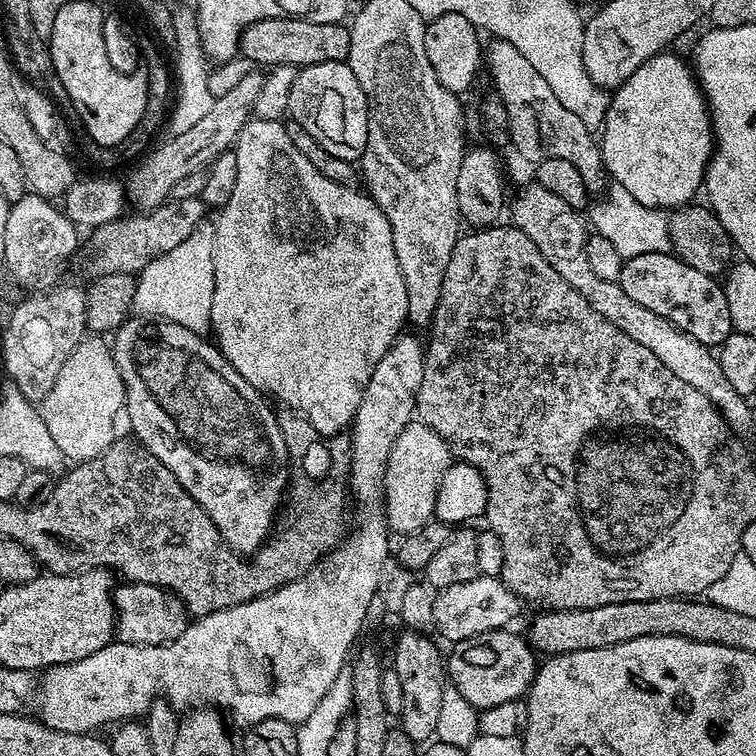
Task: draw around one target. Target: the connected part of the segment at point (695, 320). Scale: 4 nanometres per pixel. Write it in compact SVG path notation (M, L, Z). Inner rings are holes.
M669 251L627 257L618 282L638 306L662 314L662 318L698 342L719 346L734 331L723 283L715 276L702 274L702 270L694 270L694 266L682 262L679 256Z

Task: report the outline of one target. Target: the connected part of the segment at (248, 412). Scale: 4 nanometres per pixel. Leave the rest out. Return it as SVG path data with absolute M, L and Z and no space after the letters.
M129 318L116 329L110 347L124 383L126 420L128 416L132 423L131 435L178 478L235 552L244 558L257 552L272 535L289 487L288 447L277 413L268 409L269 401L260 389L250 386L250 382L230 366L211 339L186 330L186 326Z

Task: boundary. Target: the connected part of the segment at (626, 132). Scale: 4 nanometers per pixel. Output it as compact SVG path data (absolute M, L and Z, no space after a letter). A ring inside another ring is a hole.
M665 50L651 56L644 65L611 93L608 112L602 125L602 163L607 175L621 184L642 206L675 210L693 203L696 191L701 191L708 162L712 158L714 141L712 138L712 117L708 114L708 103L694 75L693 69L672 50Z

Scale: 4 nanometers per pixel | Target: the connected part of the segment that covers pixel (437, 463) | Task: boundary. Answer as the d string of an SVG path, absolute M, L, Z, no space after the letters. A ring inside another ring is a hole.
M418 418L412 419L402 434L398 434L384 471L384 511L389 529L395 535L397 532L397 537L403 538L422 531L429 520L435 517L438 486L442 482L442 474L446 474L453 460L444 439L434 434L434 430L430 430L430 426Z

